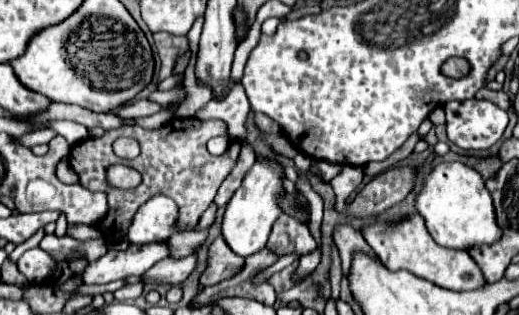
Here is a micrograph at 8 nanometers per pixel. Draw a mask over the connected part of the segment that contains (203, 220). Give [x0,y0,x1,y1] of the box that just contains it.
[194,203,216,231]

